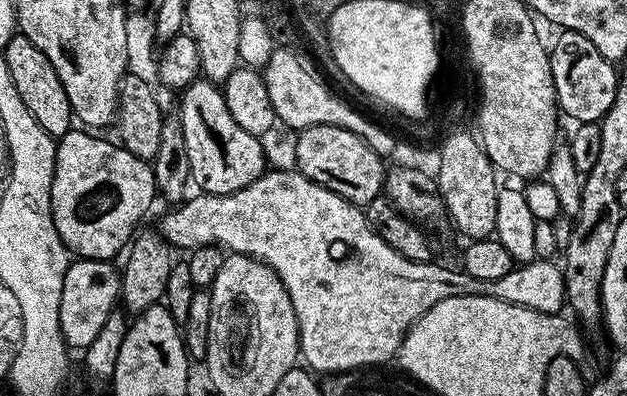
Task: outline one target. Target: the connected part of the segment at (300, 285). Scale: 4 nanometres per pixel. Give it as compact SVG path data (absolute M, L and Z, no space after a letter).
M289 168L289 170L266 169L265 173L259 176L259 180L247 184L247 188L239 188L230 194L197 192L194 195L194 198L192 195L192 197L180 203L176 208L170 209L173 210L170 214L162 216L161 227L159 227L161 237L178 251L185 250L184 252L189 252L198 246L219 246L229 254L246 254L247 257L255 258L258 262L265 262L271 267L279 276L279 280L283 280L283 288L287 288L287 296L291 296L291 304L295 308L300 357L310 371L318 372L317 370L321 370L320 373L322 375L336 374L338 372L357 372L360 366L377 366L380 362L391 361L392 358L394 361L398 357L401 342L405 338L405 333L409 327L422 318L435 304L441 300L449 299L451 296L491 296L495 300L503 300L507 304L531 308L535 312L543 312L544 314L561 314L567 302L565 296L565 276L562 267L558 263L556 266L556 261L553 260L534 260L514 265L513 270L507 272L507 276L503 276L499 280L491 280L490 282L487 280L475 280L475 276L471 276L460 268L454 268L453 270L439 265L439 262L436 261L407 260L406 257L399 256L399 252L395 252L395 248L391 248L391 244L387 244L387 240L383 240L379 236L379 232L375 232L371 228L371 224L365 219L365 212L362 207L343 200L343 196L335 196L335 192L323 188L323 184L315 184L311 180L307 180L307 176L300 174L296 168Z

